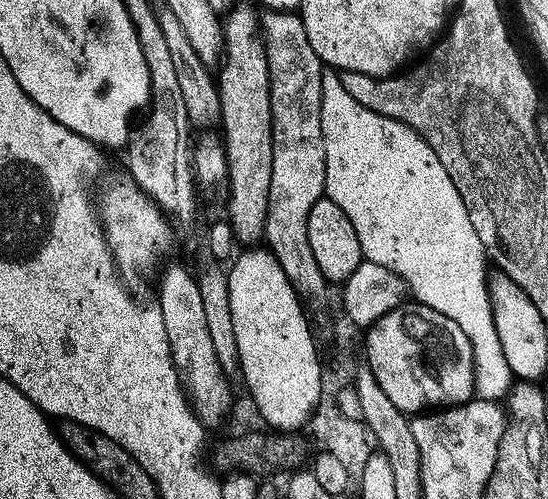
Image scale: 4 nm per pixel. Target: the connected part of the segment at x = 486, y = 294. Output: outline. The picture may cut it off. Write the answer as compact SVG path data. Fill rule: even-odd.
M330 79L322 82L322 102L320 103L320 123L322 124L322 134L324 135L324 151L326 152L326 192L325 196L332 199L348 215L348 220L352 222L352 227L356 227L356 239L360 239L360 247L365 260L372 263L380 263L380 267L388 267L388 271L396 271L400 279L404 279L407 290L412 294L413 300L419 305L432 307L432 311L440 311L440 315L448 315L460 331L464 331L466 344L474 353L474 392L483 401L503 400L502 396L510 389L510 384L515 384L516 378L510 372L508 359L504 359L504 351L500 347L500 339L496 335L496 323L492 319L492 307L490 306L490 286L488 284L488 258L486 249L480 243L480 235L476 235L476 227L468 219L468 211L464 207L464 199L460 199L460 191L456 191L456 183L444 171L444 163L432 151L430 144L414 129L408 128L404 123L400 123L391 117L385 117L382 113L370 113L368 107L355 105L354 100L348 97L340 87L337 80Z

